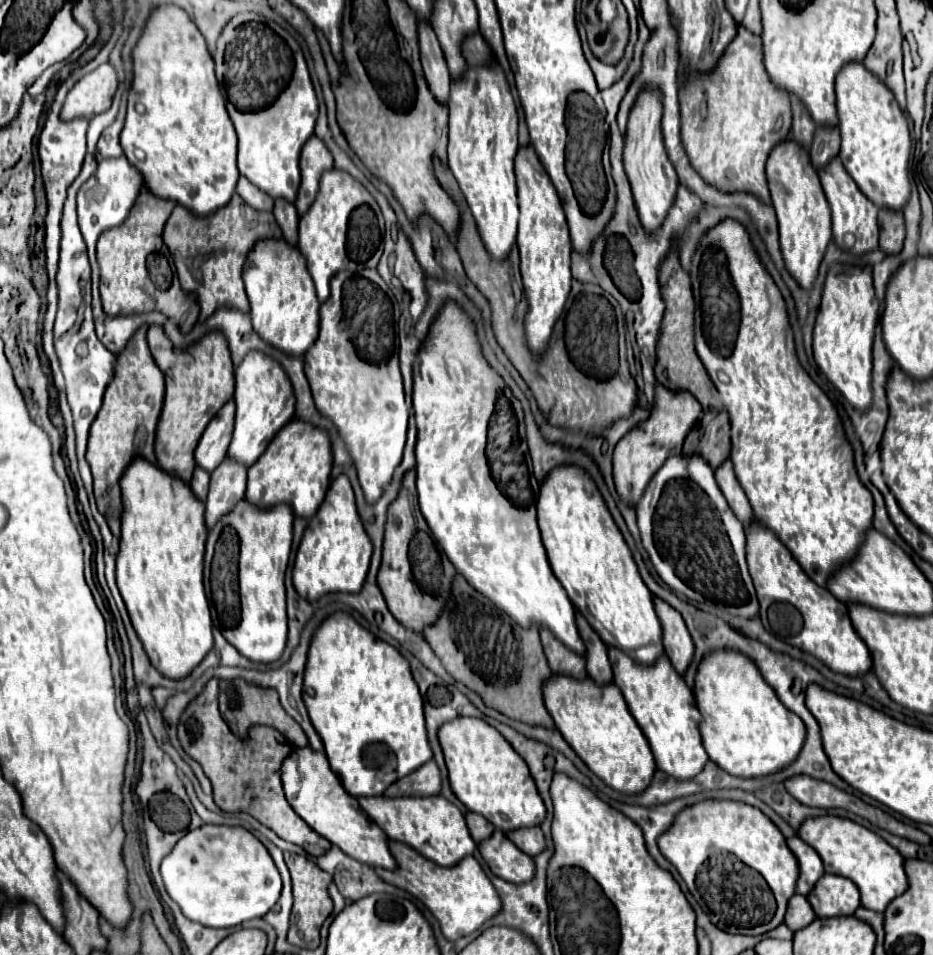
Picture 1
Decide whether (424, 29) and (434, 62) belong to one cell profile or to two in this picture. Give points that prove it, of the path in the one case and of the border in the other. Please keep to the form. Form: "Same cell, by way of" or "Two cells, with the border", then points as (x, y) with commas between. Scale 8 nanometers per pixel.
Same cell, by way of (431, 58)

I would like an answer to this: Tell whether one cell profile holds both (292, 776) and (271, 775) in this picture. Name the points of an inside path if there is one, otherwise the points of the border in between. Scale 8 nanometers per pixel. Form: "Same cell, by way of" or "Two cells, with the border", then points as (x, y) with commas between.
Two cells, with the border (294, 747), (293, 753), (283, 762), (283, 767), (281, 768), (282, 785), (285, 796), (293, 810), (311, 828)

